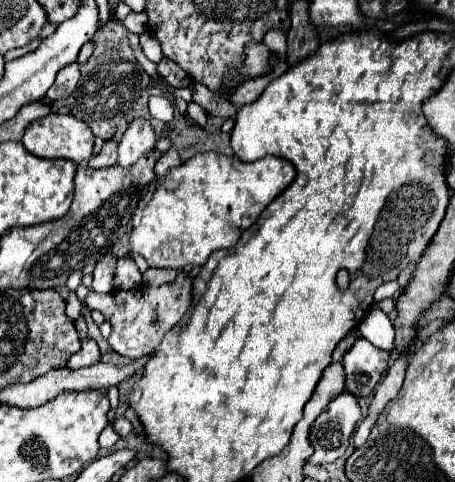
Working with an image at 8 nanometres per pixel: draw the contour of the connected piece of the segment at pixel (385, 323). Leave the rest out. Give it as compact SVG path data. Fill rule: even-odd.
M375 304L369 308L365 318L359 322L359 332L365 340L369 340L373 346L393 352L395 350L395 330L385 312L381 312Z

